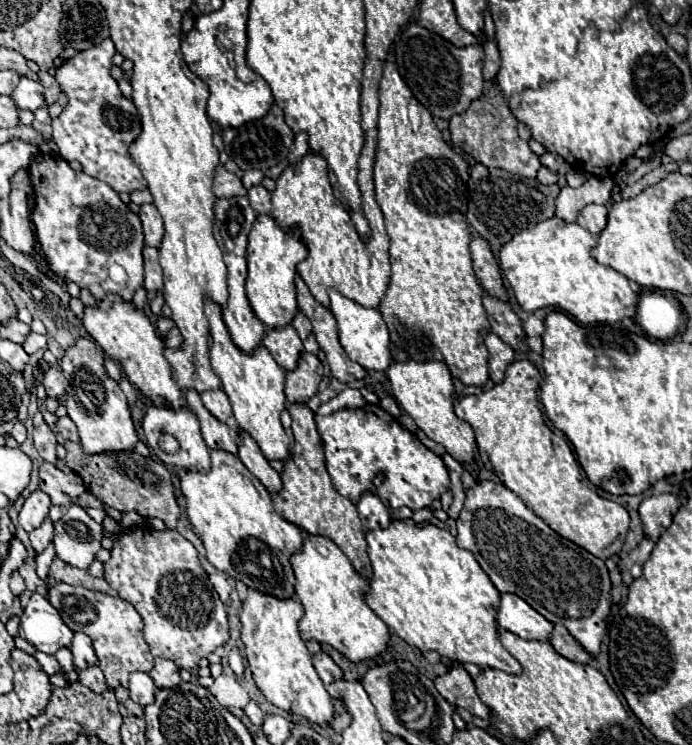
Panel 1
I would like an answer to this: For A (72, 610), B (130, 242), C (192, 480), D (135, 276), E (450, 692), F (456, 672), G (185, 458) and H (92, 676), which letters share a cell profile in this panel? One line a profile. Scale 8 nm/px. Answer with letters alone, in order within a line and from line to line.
A
B D
C
E F
G
H

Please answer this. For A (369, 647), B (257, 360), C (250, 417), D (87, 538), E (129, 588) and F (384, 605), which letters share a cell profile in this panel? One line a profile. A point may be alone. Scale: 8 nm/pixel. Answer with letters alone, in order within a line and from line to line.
A
B C
D
E
F

